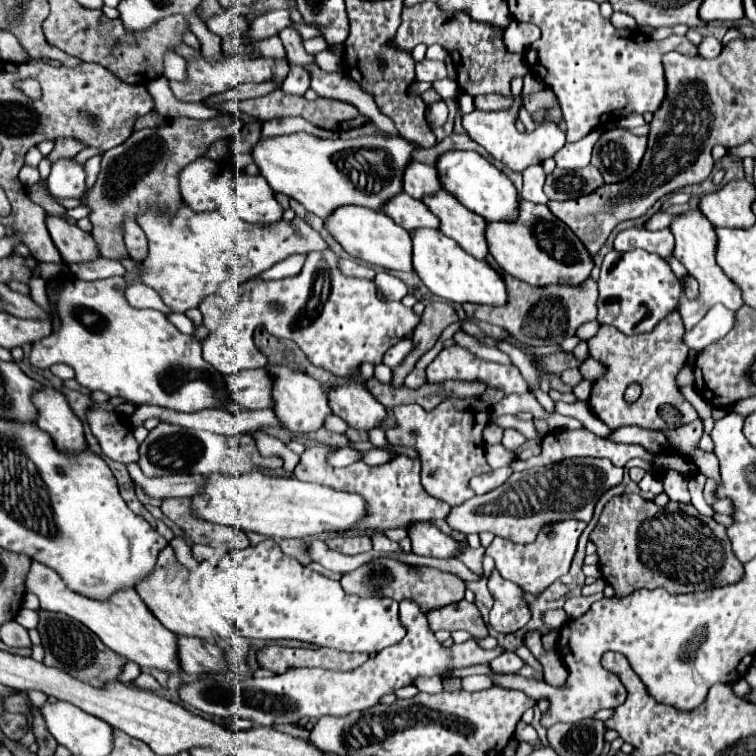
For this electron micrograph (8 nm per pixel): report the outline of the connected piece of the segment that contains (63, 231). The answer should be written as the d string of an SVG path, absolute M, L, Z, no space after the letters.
M47 214L45 222L47 222L47 230L49 230L57 250L61 252L61 256L67 264L89 262L99 256L91 234L83 232L81 228L77 228L75 224L69 224L67 220L63 220L59 216Z

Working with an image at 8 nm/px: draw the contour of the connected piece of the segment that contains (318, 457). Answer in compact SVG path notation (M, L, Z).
M307 446L301 454L301 460L295 468L295 478L303 482L315 482L329 486L333 490L353 492L365 498L369 504L369 520L367 528L375 530L387 530L387 528L403 528L413 520L437 520L445 518L449 514L449 504L443 500L437 500L435 496L429 496L421 484L421 462L411 460L407 456L399 456L397 460L385 464L385 466L367 466L365 462L351 464L347 468L333 468L329 466L327 458L329 452L335 452L337 446Z

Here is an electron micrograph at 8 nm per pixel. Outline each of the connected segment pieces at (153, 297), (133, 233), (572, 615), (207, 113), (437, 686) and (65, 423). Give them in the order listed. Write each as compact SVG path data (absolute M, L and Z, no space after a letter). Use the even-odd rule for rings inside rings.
M141 282L129 284L129 288L125 290L125 298L133 308L155 308L155 310L159 310L163 314L171 314L171 310L163 304L159 294L153 288L149 288L149 286L141 284Z
M133 218L123 220L123 240L125 240L125 248L133 260L145 260L147 238Z
M595 594L595 596L579 596L579 598L569 598L567 602L565 602L565 612L567 612L567 618L569 620L575 620L575 618L579 618L579 616L583 616L589 608L591 608L591 604L593 602L597 602L597 600L601 600L603 598L603 594Z
M157 78L155 82L149 82L147 84L147 90L149 94L153 96L153 110L157 110L157 114L161 114L163 118L175 118L175 116L187 116L187 118L213 118L217 114L223 114L223 112L217 112L217 110L211 110L203 104L187 104L187 102L179 102L169 84L167 84L167 78Z
M419 676L413 680L413 686L417 686L419 692L429 692L429 694L437 694L443 688L439 676Z
M43 386L33 392L33 404L37 404L37 426L49 432L63 452L79 452L87 446L83 436L83 424L73 414L63 392L53 386Z

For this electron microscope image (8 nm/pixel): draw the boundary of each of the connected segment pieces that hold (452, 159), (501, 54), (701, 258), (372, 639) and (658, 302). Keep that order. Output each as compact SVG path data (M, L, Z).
M449 150L443 152L435 162L439 182L443 190L453 194L463 206L473 210L475 214L483 216L489 222L507 222L517 218L517 206L519 206L519 194L511 180L499 172L489 160L479 156L477 152L467 150Z
M421 2L413 8L403 8L403 22L393 38L393 44L401 50L413 50L417 44L441 44L453 58L457 84L461 92L477 96L477 94L503 94L511 96L509 82L515 76L523 76L529 66L525 64L521 54L509 54L501 32L497 28L489 28L487 24L477 24L463 12L443 12L433 2Z
M687 210L681 212L677 218L673 218L673 222L669 224L669 230L675 236L675 248L673 248L673 256L687 268L687 272L699 282L699 300L691 300L691 302L683 302L679 306L679 314L683 318L685 330L693 328L703 316L705 312L715 306L717 302L723 304L729 310L739 310L743 306L741 300L741 290L725 276L725 272L717 266L715 262L715 248L717 248L717 234L713 224L699 212L699 210Z
M261 542L257 546L249 546L241 552L229 552L217 566L211 562L197 562L189 584L197 590L197 600L191 601L195 612L203 618L207 628L211 630L211 638L201 638L218 645L225 652L225 660L229 662L229 624L237 628L237 632L245 638L259 640L279 640L279 638L295 638L303 642L311 642L317 646L327 646L343 652L367 652L375 654L391 644L397 644L405 636L405 626L399 620L399 604L389 598L359 598L345 594L341 584L325 578L311 568L303 566L297 558L285 556L275 542Z
M611 250L601 264L601 276L597 280L597 286L599 286L597 322L615 326L619 332L627 336L653 330L659 320L677 310L681 298L679 280L675 278L667 260L645 250L631 252Z

